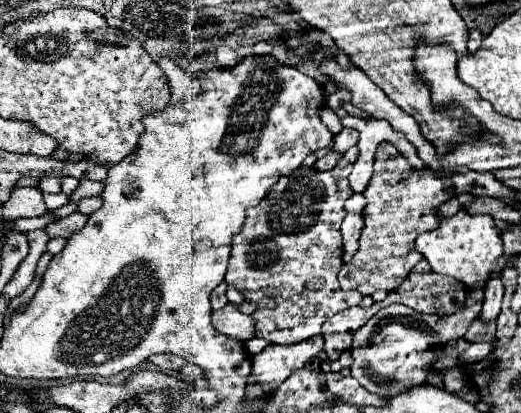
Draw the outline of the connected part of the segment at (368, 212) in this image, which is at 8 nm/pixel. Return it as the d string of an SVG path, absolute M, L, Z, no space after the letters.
M378 176L372 178L364 196L368 206L364 210L364 232L360 238L360 250L348 264L342 266L338 281L342 290L358 290L362 296L370 296L376 290L394 290L410 274L410 270L422 260L416 252L414 240L420 232L438 228L438 216L434 208L448 202L452 194L444 188L440 178L434 176L410 176L404 182L378 184Z

